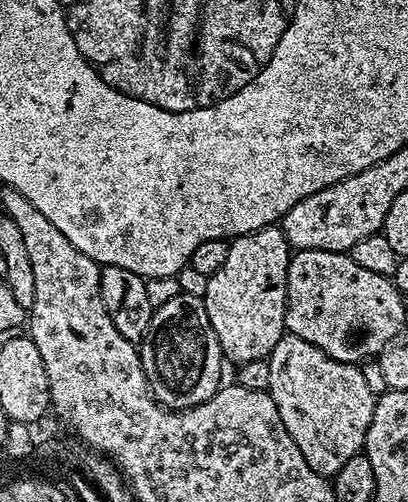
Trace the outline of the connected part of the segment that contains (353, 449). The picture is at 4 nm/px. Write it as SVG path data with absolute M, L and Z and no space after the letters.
M287 333L274 345L267 361L272 369L267 392L278 405L282 425L302 449L306 465L314 473L334 477L350 457L363 452L366 429L376 408L377 396L372 395L367 377L360 372L363 370L355 363L334 361L310 341Z

